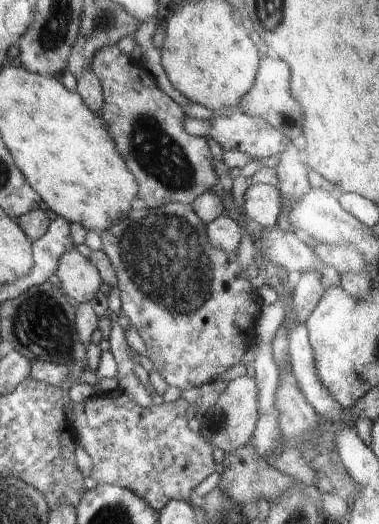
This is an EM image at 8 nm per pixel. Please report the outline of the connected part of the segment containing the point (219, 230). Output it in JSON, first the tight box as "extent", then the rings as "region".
{"extent":[206,213,242,253],"region":[[[223,213],[206,225],[209,241],[215,249],[238,253],[242,233],[234,218]]]}

